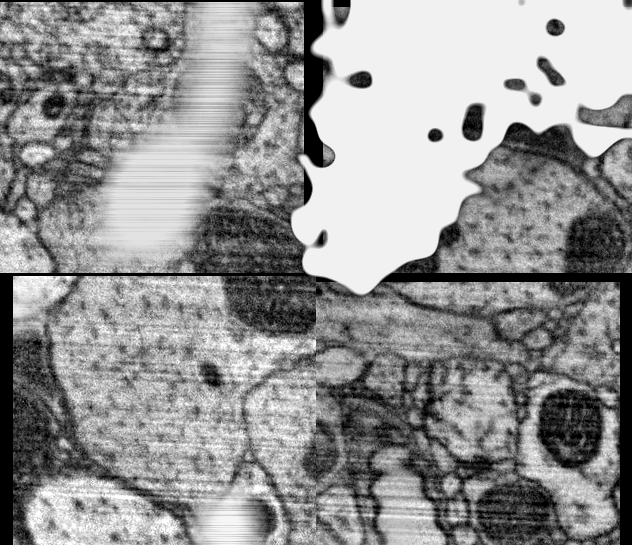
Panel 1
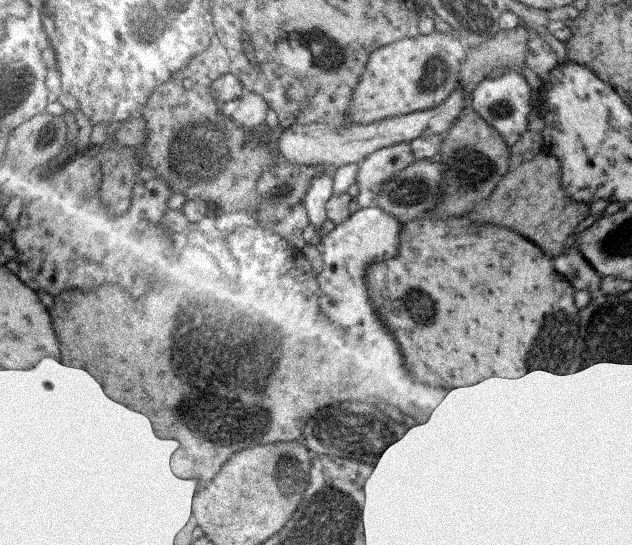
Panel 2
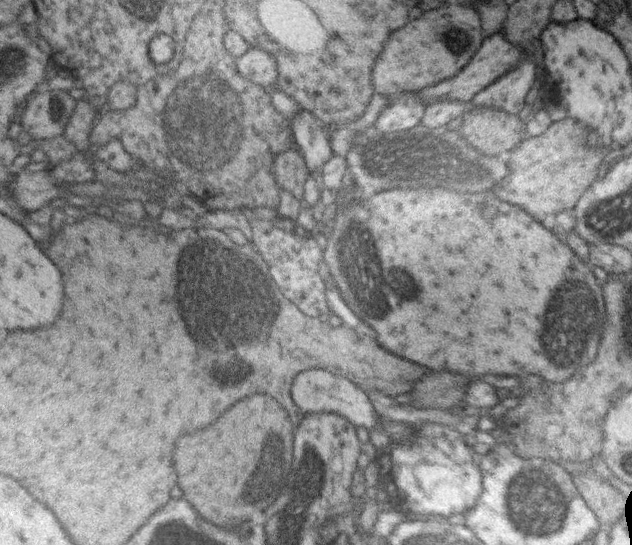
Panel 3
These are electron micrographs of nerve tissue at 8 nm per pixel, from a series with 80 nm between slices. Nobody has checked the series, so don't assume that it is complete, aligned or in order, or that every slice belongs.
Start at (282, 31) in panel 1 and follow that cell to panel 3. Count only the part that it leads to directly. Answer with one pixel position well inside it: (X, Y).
(260, 68)

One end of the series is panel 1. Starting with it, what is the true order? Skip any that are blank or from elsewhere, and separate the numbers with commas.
1, 3, 2

